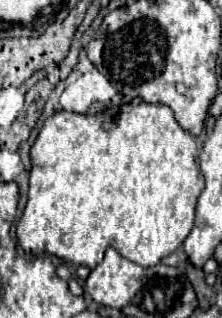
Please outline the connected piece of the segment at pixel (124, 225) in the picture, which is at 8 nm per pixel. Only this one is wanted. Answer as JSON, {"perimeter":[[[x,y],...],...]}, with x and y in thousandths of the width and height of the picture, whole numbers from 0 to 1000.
{"perimeter":[[[550,327],[523,358],[505,352],[450,352],[450,358],[342,358],[342,352],[252,352],[225,365],[189,409],[171,415],[162,447],[135,465],[135,497],[144,497],[144,535],[135,535],[135,604],[126,604],[126,642],[108,654],[108,673],[81,698],[72,736],[81,736],[81,767],[108,780],[117,799],[234,799],[279,811],[288,824],[315,824],[333,836],[396,836],[405,849],[450,830],[477,780],[532,786],[559,811],[676,843],[703,836],[730,811],[757,799],[793,792],[847,730],[865,723],[878,692],[878,657],[892,610],[919,597],[919,553],[901,547],[901,522],[883,509],[892,465],[874,434],[820,409],[784,371],[784,352],[748,327]]]}

